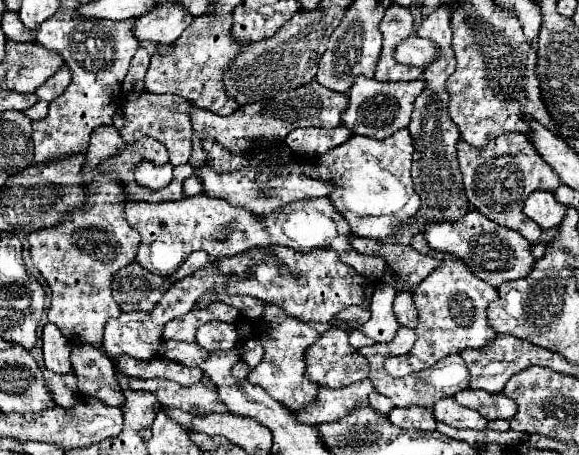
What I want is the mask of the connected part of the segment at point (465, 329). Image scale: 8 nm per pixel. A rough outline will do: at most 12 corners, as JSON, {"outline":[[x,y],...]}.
{"outline":[[410,246],[436,258],[412,292],[416,342],[390,356],[394,378],[496,338],[486,306],[496,288],[458,256]]}

